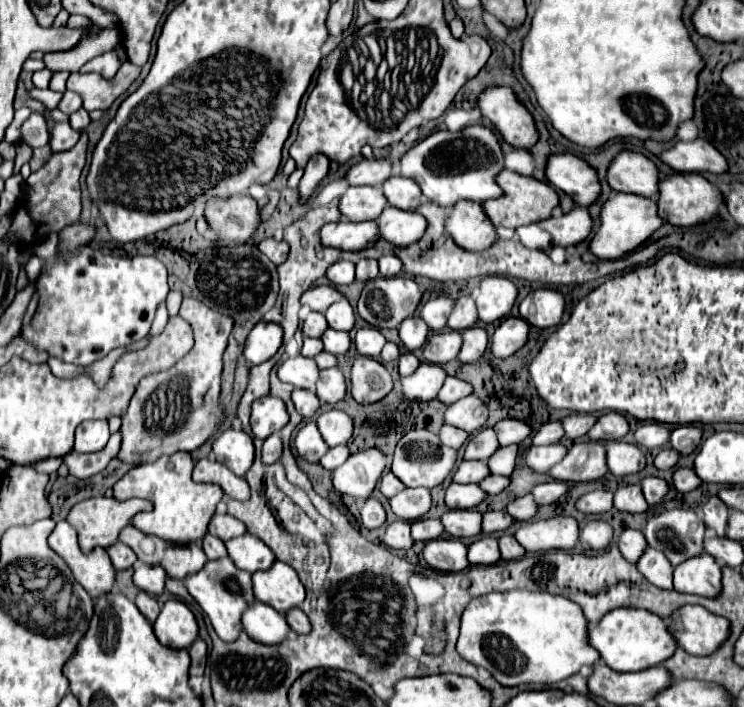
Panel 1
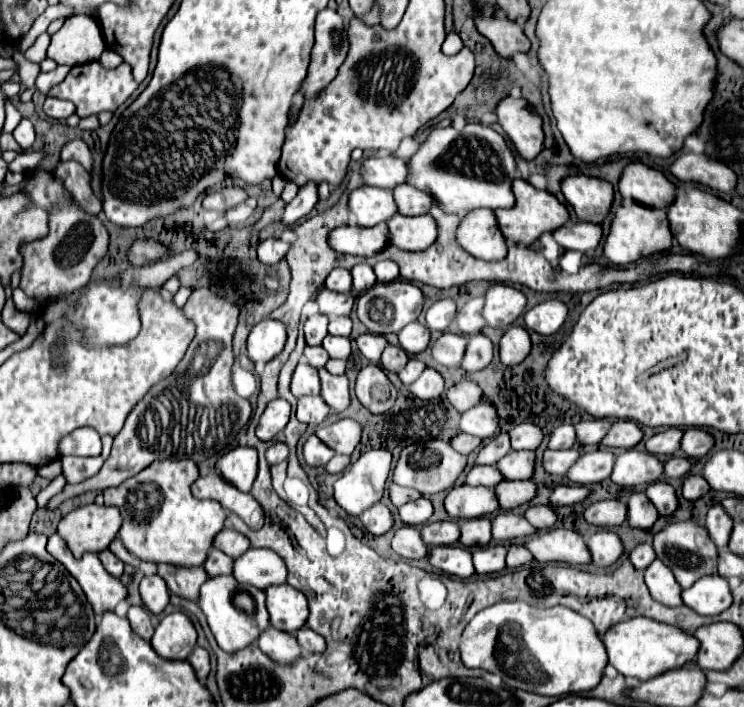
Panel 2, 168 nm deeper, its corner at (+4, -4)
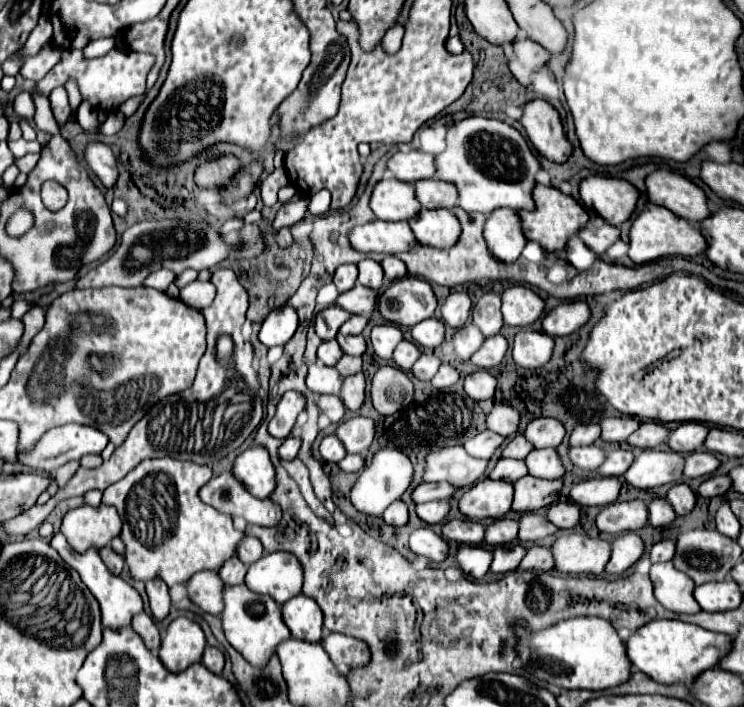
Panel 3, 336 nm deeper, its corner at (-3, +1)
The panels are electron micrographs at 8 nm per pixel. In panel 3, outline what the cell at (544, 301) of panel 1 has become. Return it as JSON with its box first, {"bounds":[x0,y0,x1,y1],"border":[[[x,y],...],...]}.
{"bounds":[543,300,591,336],"border":[[[573,300],[557,306],[543,318],[543,330],[551,336],[567,336],[585,326],[591,318],[591,310],[585,300]]]}

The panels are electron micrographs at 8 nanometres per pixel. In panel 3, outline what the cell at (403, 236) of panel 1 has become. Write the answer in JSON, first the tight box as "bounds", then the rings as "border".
{"bounds":[409,210,461,248],"border":[[[421,210],[409,220],[415,238],[423,246],[451,248],[461,236],[461,224],[451,210]]]}

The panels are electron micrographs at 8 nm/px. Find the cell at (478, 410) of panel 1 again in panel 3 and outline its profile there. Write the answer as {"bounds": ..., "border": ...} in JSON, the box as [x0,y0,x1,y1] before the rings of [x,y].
{"bounds":[487,406,519,436],"border":[[[497,406],[487,414],[487,428],[501,436],[511,436],[519,428],[519,412],[511,406]]]}

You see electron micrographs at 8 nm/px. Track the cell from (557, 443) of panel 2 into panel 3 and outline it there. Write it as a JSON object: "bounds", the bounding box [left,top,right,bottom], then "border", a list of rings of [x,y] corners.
{"bounds":[569,424,601,446],"border":[[[579,424],[569,438],[569,446],[589,446],[597,438],[601,438],[601,426],[599,424]]]}

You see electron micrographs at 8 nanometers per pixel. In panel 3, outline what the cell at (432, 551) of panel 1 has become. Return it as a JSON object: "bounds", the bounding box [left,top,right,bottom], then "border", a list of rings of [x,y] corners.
{"bounds":[457,546,493,578],"border":[[[463,546],[457,552],[457,560],[459,560],[459,566],[465,574],[469,574],[473,578],[483,578],[489,572],[493,552],[483,550],[479,546]]]}

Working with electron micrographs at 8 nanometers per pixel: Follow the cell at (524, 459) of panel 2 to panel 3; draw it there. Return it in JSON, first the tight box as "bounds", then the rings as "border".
{"bounds":[525,448,565,480],"border":[[[555,448],[535,450],[535,452],[531,452],[531,456],[527,456],[525,462],[527,462],[529,474],[535,476],[535,478],[557,480],[557,478],[563,478],[563,474],[565,474],[563,462],[561,462]]]}

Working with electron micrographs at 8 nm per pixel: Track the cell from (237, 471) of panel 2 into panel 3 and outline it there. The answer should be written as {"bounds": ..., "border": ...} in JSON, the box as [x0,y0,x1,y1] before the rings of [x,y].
{"bounds":[233,446,275,500],"border":[[[251,446],[233,464],[235,478],[257,498],[265,500],[275,492],[275,468],[263,446]]]}

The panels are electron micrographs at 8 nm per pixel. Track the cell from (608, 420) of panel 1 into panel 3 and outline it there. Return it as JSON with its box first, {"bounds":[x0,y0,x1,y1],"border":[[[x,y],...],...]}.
{"bounds":[629,422,671,448],"border":[[[643,422],[641,428],[629,436],[629,444],[635,448],[657,448],[669,440],[671,430],[659,422]]]}

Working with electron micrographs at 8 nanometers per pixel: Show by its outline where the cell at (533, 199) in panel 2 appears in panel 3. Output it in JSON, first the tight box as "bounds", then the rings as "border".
{"bounds":[519,184,589,252],"border":[[[537,184],[535,190],[533,190],[533,198],[535,198],[537,208],[533,212],[519,212],[521,220],[523,220],[525,236],[529,240],[541,244],[547,252],[561,252],[561,250],[565,250],[569,238],[575,236],[589,222],[587,210],[577,200],[573,200],[571,196],[565,196],[563,192],[559,192],[553,186]]]}

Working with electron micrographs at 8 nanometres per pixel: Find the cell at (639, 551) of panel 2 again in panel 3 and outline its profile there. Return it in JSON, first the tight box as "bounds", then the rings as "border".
{"bounds":[651,540,675,562],"border":[[[661,540],[651,548],[651,562],[669,562],[675,556],[675,542]]]}

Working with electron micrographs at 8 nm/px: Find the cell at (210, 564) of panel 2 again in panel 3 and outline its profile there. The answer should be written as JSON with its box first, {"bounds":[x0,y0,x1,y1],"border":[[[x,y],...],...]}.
{"bounds":[219,556,247,586],"border":[[[233,556],[231,560],[227,560],[227,564],[223,564],[223,568],[219,570],[219,576],[225,582],[225,586],[243,584],[243,576],[245,574],[247,574],[247,566],[237,556]]]}

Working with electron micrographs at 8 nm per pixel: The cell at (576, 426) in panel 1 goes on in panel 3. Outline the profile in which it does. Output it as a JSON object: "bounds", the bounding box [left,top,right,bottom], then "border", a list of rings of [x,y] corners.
{"bounds":[601,416,641,442],"border":[[[633,416],[605,418],[601,422],[601,428],[603,428],[601,438],[605,442],[625,442],[639,426],[641,426],[641,420],[639,418],[633,418]]]}

